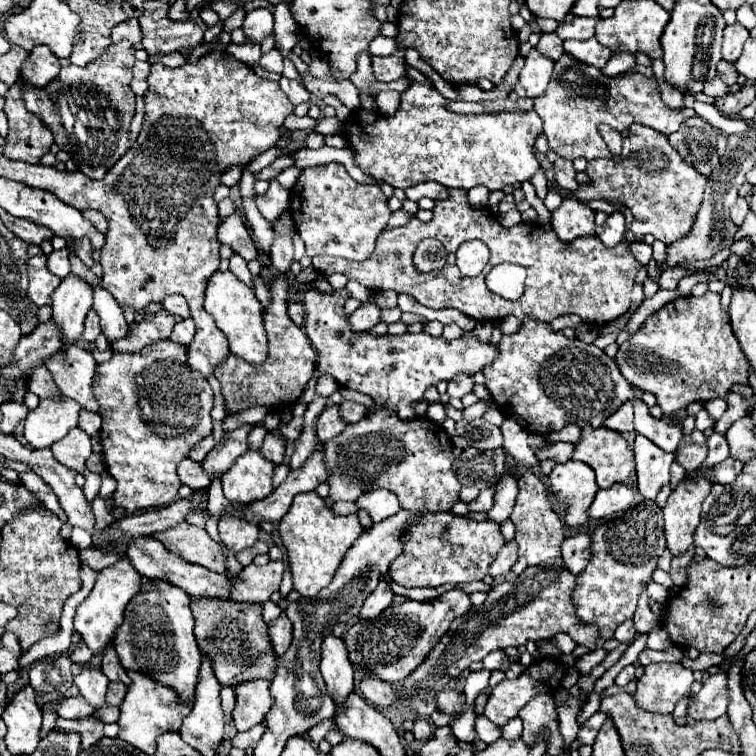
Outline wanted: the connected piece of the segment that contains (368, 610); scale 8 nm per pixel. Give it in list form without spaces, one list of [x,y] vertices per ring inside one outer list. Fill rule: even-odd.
[[[379,581],[377,589],[365,599],[363,607],[361,607],[361,613],[359,613],[359,619],[365,619],[365,621],[373,621],[375,617],[379,617],[379,613],[383,609],[387,609],[393,601],[393,591],[387,583]]]

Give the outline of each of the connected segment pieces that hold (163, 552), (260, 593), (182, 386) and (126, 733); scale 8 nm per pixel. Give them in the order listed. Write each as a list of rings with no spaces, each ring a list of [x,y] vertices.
[[[139,535],[133,541],[129,541],[127,557],[131,559],[133,567],[143,575],[151,579],[167,579],[173,585],[187,591],[193,599],[229,599],[229,577],[223,573],[213,573],[201,565],[191,565],[185,559],[169,553],[163,543],[155,541],[151,535]]]
[[[269,561],[263,567],[247,565],[235,579],[231,579],[231,599],[247,603],[265,603],[279,591],[283,577],[283,561]]]
[[[157,341],[141,349],[141,353],[113,353],[105,363],[97,365],[97,385],[93,385],[93,397],[101,405],[101,445],[103,463],[107,473],[117,481],[113,493],[115,507],[123,507],[127,513],[147,511],[153,507],[163,507],[177,499],[181,481],[177,477],[177,465],[185,459],[191,447],[207,437],[213,429],[211,407],[213,391],[201,373],[189,369],[187,347],[173,341]]]
[[[129,671],[129,677],[133,679],[131,685],[127,687],[127,695],[125,695],[125,701],[121,703],[119,711],[121,711],[121,717],[119,717],[119,737],[127,743],[131,743],[133,747],[141,749],[143,753],[147,755],[155,755],[155,739],[165,733],[165,731],[177,731],[183,717],[187,717],[187,713],[191,711],[193,707],[193,701],[189,703],[183,703],[177,695],[175,689],[171,687],[165,687],[157,681],[153,681],[151,677],[145,677],[143,673],[139,671]]]

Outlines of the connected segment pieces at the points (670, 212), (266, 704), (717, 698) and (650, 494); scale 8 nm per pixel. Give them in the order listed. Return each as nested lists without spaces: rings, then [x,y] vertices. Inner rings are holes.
[[[631,125],[629,139],[631,153],[627,159],[589,161],[587,175],[591,177],[591,185],[581,185],[579,191],[575,191],[575,197],[583,201],[623,201],[633,211],[635,221],[631,223],[631,231],[635,237],[653,235],[663,243],[673,243],[691,231],[693,217],[701,205],[707,177],[681,159],[681,155],[669,145],[667,135],[657,133],[651,127]]]
[[[245,681],[237,689],[237,705],[233,709],[233,723],[237,731],[249,731],[253,725],[263,723],[273,699],[269,695],[269,681]]]
[[[717,673],[703,683],[701,691],[691,699],[687,711],[691,719],[713,721],[727,713],[727,703],[729,703],[727,673]]]
[[[637,435],[633,453],[635,453],[635,465],[637,465],[639,493],[645,499],[655,499],[659,489],[671,479],[669,471],[675,457],[671,453],[657,449],[657,445],[653,445],[643,435]]]

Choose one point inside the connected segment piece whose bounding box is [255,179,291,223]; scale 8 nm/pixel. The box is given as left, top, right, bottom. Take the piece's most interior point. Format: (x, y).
(276, 200)

